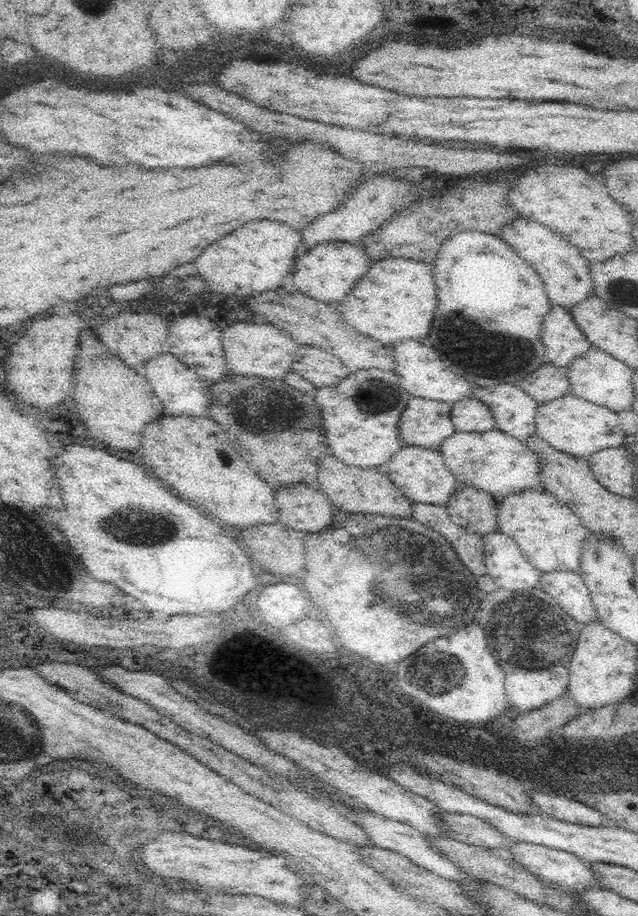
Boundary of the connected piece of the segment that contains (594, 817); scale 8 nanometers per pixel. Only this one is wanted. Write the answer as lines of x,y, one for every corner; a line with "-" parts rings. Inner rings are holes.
532,792
532,801
546,815
566,823
590,828
613,827
611,821
607,820
598,810
593,809
590,805
564,798
564,796
560,798
560,796
548,796
548,794
540,794
540,792

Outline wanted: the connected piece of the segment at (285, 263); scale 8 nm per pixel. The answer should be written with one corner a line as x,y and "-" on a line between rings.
258,220
218,240
218,244
206,248
206,252
202,252
202,256
198,256
194,262
212,292
236,294
238,298
256,296
280,286
282,278
292,270
300,240
300,230
294,230
288,224

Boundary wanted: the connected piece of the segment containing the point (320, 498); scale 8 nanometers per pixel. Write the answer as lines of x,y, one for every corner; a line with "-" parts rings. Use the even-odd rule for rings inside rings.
294,484
290,488
275,490
278,523
304,534
326,530
334,520
334,506
319,490

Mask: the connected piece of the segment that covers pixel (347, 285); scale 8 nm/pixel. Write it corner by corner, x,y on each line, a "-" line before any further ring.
326,242
320,248
314,248
312,252
306,252
296,260
298,272
294,274
294,284
298,290
318,302
337,306
344,302
344,298
350,294
354,284
360,282
360,278
368,272
370,262
364,254
362,246
358,244
346,244
345,242

